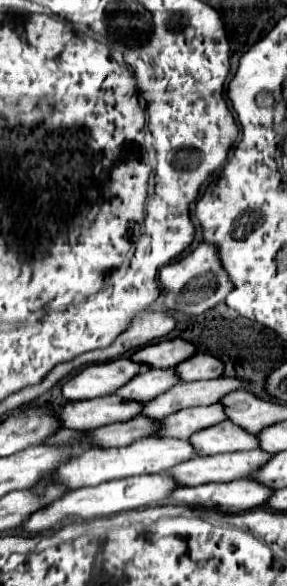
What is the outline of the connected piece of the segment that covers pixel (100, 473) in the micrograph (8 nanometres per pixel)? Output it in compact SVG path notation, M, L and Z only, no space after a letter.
M143 438L141 442L133 442L131 446L125 446L125 448L103 448L103 450L83 452L75 460L65 462L57 470L57 476L43 478L41 484L51 482L51 480L59 480L59 482L65 482L71 490L81 488L81 486L97 486L97 484L117 480L117 478L129 478L129 476L139 476L139 474L159 474L159 472L171 470L173 466L177 466L181 462L187 462L195 456L199 456L199 454L193 446L189 446L187 440L179 440L179 438Z

